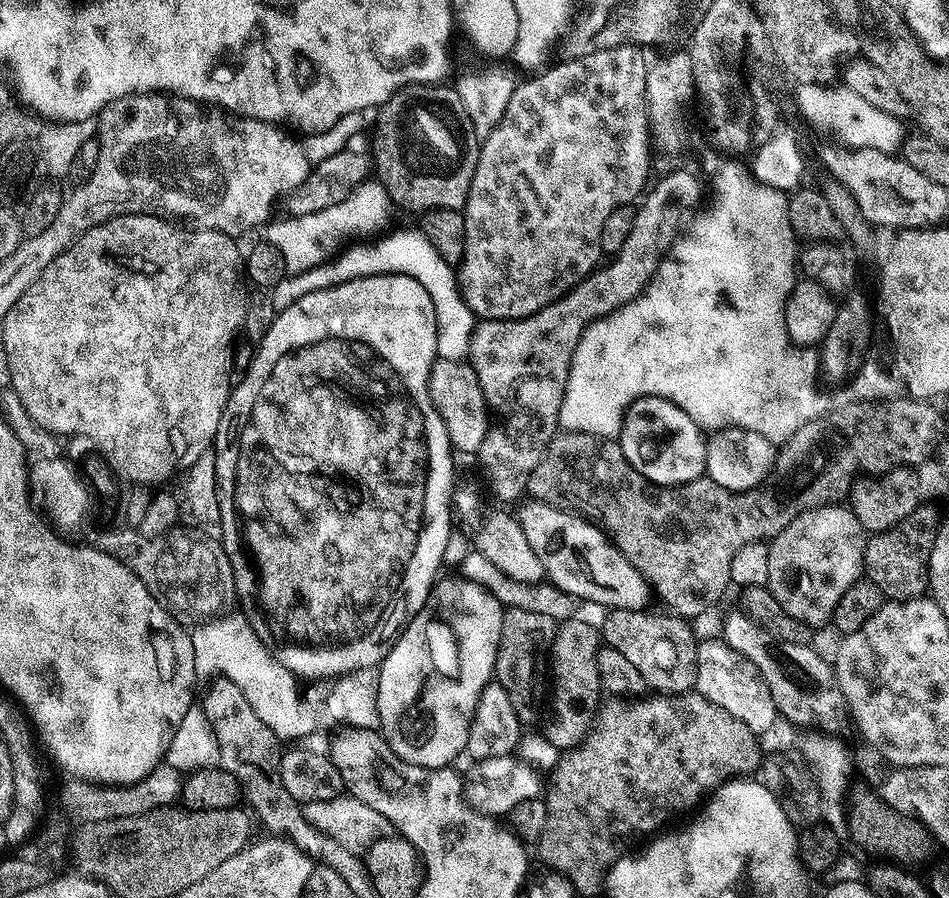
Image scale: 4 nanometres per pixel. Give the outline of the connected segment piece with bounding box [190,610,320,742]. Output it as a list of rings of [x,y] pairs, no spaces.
[[[233,610],[225,615],[205,620],[193,627],[190,635],[194,646],[194,670],[197,677],[215,678],[225,676],[242,694],[254,709],[254,714],[274,730],[277,740],[296,742],[299,736],[308,736],[320,724],[320,708],[308,700],[300,700],[296,689],[297,677],[273,658],[268,647],[258,638],[248,617],[243,611]]]

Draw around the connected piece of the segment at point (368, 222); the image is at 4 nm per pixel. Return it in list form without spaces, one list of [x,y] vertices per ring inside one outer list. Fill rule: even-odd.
[[[369,178],[359,184],[346,198],[342,198],[342,202],[326,210],[318,210],[314,214],[302,214],[301,216],[285,215],[284,220],[273,219],[263,229],[265,232],[262,240],[263,243],[274,246],[278,254],[282,254],[285,273],[288,276],[297,276],[310,270],[316,264],[324,263],[329,254],[335,253],[341,247],[340,239],[343,236],[372,238],[383,233],[389,227],[387,224],[392,212],[394,213],[394,205],[384,187],[379,180]]]

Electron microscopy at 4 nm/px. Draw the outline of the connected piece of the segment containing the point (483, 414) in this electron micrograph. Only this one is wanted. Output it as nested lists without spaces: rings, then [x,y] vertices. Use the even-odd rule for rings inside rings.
[[[437,358],[430,370],[428,393],[446,426],[446,434],[450,438],[453,449],[457,453],[479,453],[490,427],[490,417],[488,404],[484,401],[484,395],[478,386],[478,378],[471,365],[466,362]]]

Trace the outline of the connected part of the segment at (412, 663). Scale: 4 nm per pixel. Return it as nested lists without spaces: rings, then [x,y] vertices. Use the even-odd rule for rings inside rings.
[[[441,579],[433,587],[424,608],[404,627],[392,649],[380,661],[376,673],[378,731],[398,758],[423,768],[447,768],[459,752],[467,749],[478,698],[484,687],[493,683],[496,670],[496,651],[505,609],[475,580],[459,579]]]

